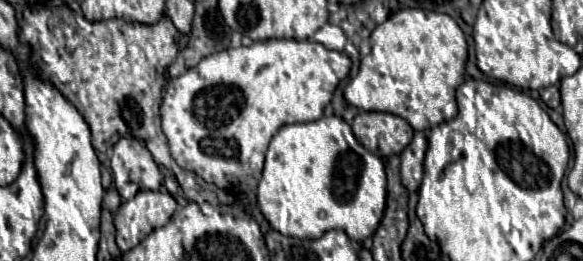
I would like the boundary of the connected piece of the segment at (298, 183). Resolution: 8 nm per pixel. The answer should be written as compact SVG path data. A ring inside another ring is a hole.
M321 117L311 123L281 127L267 151L265 169L256 198L269 225L281 235L319 239L325 231L343 229L349 239L363 241L375 233L383 217L387 198L385 167L379 155L367 151L337 117Z

